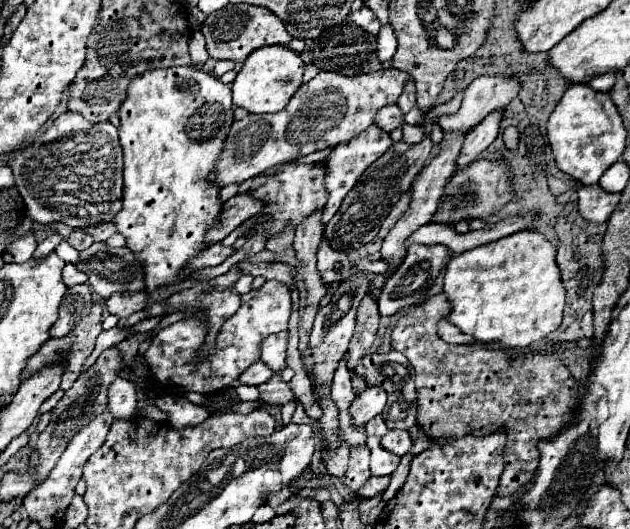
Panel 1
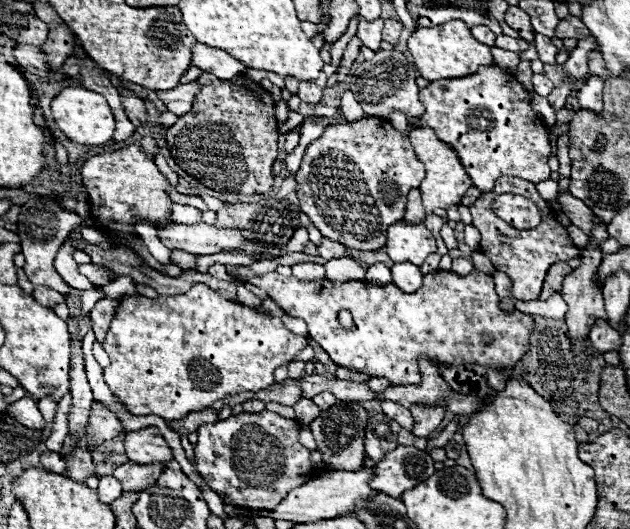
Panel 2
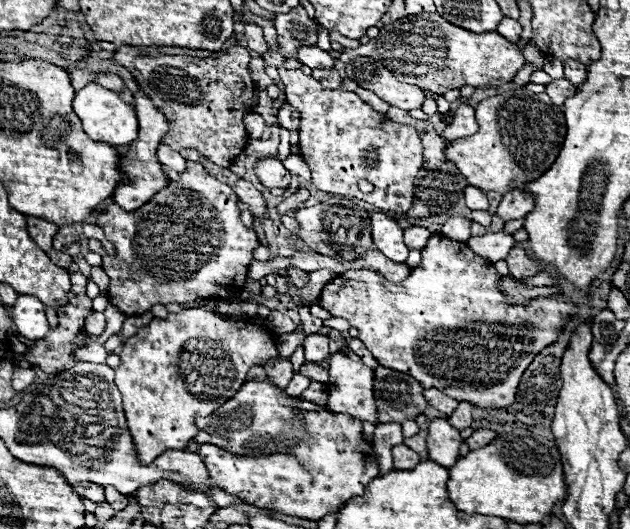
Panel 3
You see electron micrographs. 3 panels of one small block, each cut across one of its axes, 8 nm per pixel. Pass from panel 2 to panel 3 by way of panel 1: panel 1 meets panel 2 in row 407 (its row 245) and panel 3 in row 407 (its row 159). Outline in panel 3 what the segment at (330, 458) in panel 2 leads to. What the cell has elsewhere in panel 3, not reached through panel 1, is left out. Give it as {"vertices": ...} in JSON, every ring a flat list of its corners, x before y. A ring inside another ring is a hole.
{"vertices":[[374,368,374,390,378,406,378,422,404,422,422,414,428,402,422,398,424,388,410,374],[396,412,404,416,396,416]]}

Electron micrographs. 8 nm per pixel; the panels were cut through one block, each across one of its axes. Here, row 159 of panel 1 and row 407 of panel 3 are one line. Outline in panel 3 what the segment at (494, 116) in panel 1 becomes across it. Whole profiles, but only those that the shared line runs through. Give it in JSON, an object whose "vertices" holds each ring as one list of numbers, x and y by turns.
{"vertices":[[460,402,460,406,454,410,454,414,450,416,452,420,452,426,456,426,458,430,464,430,468,428,472,422,474,422,474,416,472,412,476,410,476,406,472,402]]}

